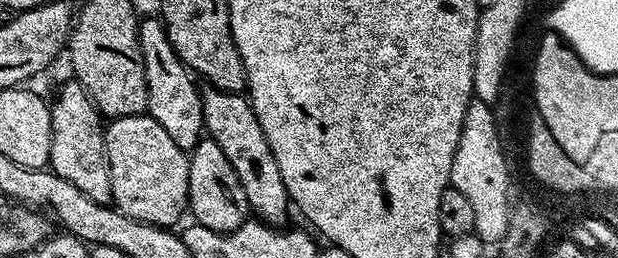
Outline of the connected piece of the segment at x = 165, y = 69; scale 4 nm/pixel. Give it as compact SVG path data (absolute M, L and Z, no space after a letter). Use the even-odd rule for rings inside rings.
M143 18L138 25L138 40L144 57L144 73L148 85L148 114L157 123L164 125L164 133L168 133L168 137L176 141L181 151L189 153L204 138L200 87L193 83L195 80L191 72L172 49L166 36L166 24L161 18Z

